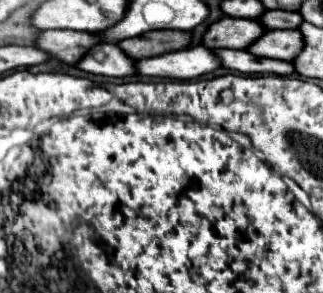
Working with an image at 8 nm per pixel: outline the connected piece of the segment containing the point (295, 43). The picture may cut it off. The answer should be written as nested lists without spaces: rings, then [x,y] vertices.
[[[268,30],[260,40],[256,40],[248,52],[254,56],[264,56],[264,58],[278,58],[278,60],[288,60],[292,62],[298,52],[302,52],[302,34],[298,30]]]

